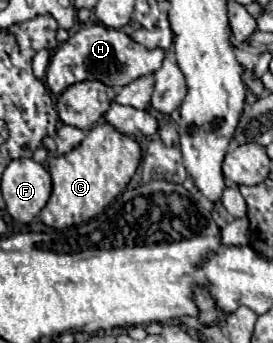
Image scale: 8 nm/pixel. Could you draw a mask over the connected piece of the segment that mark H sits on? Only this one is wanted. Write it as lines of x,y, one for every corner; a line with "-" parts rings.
104,25
82,27
54,51
50,65
46,69
48,87
54,95
60,95
66,87
90,79
90,81
102,81
104,85
108,85
112,89
118,89
118,87
132,83
134,79
138,79
142,75
148,75
148,73
154,73
156,69
160,69
160,63
164,61
166,53
168,51
160,49
160,47
146,49
144,45
136,43
130,35
126,35
120,29
108,29

